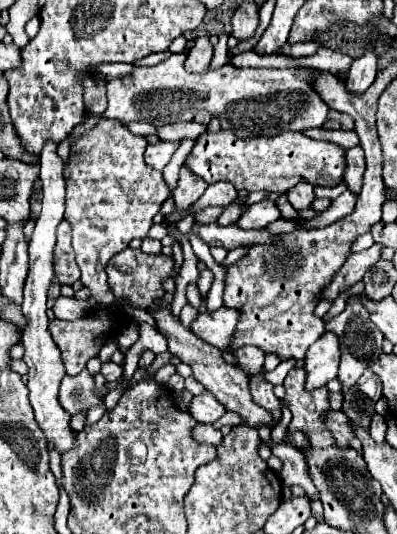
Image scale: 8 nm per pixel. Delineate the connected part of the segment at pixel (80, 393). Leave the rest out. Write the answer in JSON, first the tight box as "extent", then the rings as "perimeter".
{"extent":[59,370,119,414],"perimeter":[[[83,370],[79,376],[65,376],[61,382],[61,390],[59,390],[59,402],[61,406],[69,412],[69,414],[77,414],[83,412],[95,404],[99,404],[99,400],[113,388],[117,388],[119,382],[111,382],[107,384],[105,392],[101,396],[97,396],[93,392],[93,378],[87,370]]]}

